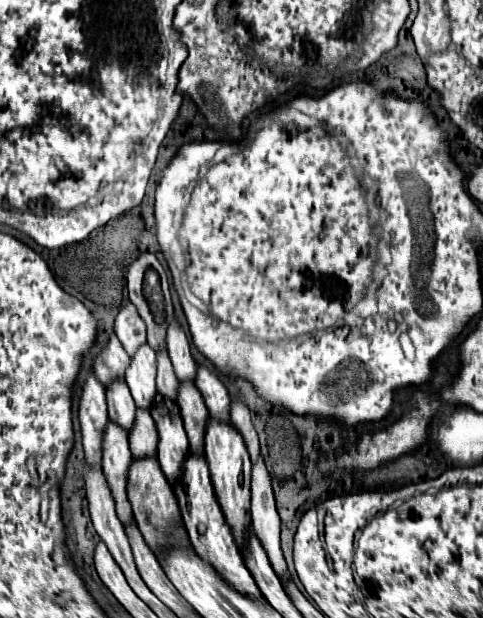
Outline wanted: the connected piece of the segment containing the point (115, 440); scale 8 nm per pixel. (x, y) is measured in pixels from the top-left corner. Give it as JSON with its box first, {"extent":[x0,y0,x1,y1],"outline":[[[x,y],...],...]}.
{"extent":[102,421,132,523],"outline":[[[108,421],[102,437],[102,467],[106,479],[110,481],[110,489],[116,501],[116,511],[122,523],[130,521],[132,509],[126,499],[126,471],[132,461],[132,453],[128,447],[128,433],[120,425]]]}

